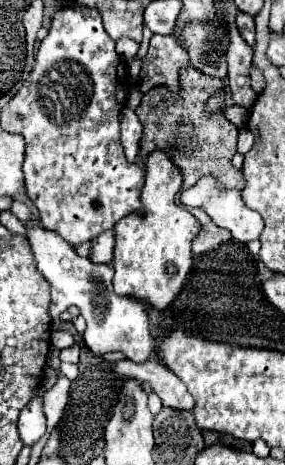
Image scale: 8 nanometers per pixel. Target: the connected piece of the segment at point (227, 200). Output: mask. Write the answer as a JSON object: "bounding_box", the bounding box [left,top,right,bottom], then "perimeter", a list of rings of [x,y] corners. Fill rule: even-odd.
{"bounding_box":[182,177,264,243],"perimeter":[[[204,177],[204,179],[198,179],[198,183],[190,189],[184,189],[182,191],[182,203],[186,207],[200,207],[204,209],[210,219],[214,219],[214,223],[218,223],[218,227],[224,227],[232,233],[232,237],[240,243],[248,243],[248,241],[254,241],[260,237],[260,231],[264,227],[264,221],[262,217],[256,215],[254,209],[250,209],[244,201],[242,201],[242,193],[238,189],[224,189],[218,179],[214,177]]]}

